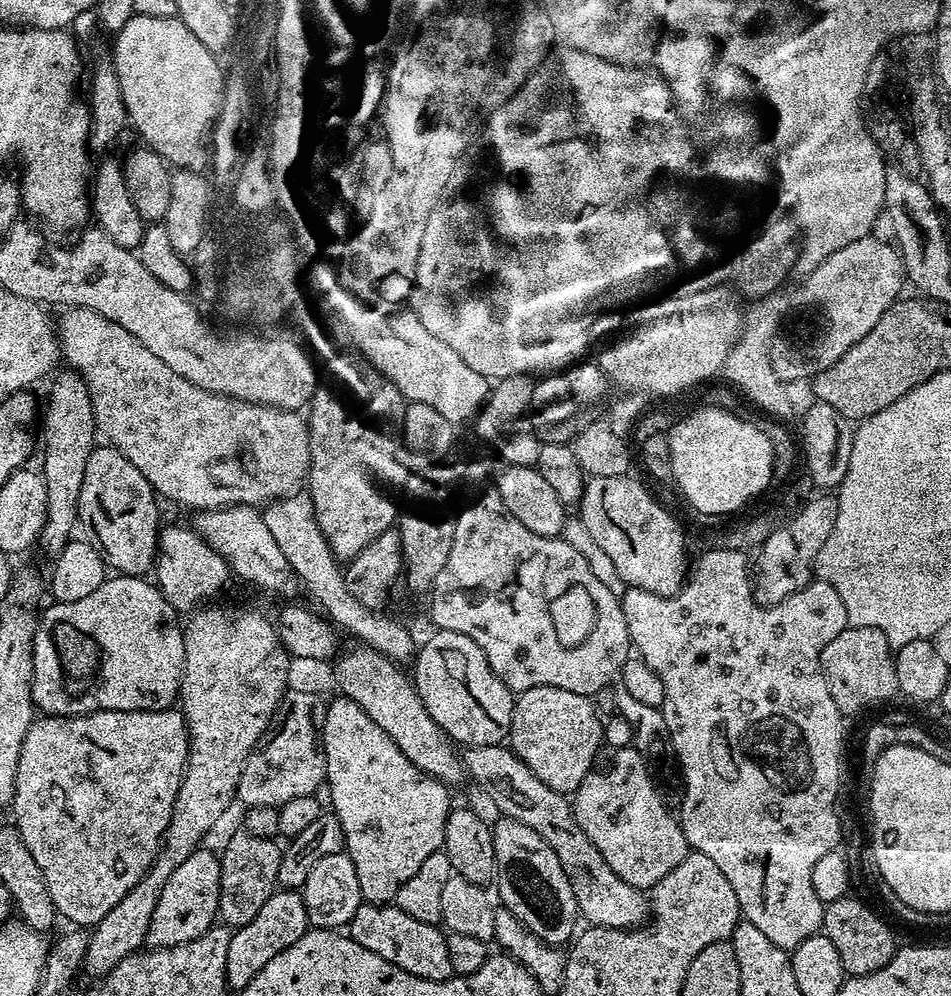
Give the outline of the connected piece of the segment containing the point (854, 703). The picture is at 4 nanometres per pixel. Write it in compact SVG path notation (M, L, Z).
M851 626L844 628L838 638L826 642L820 665L830 686L830 698L834 698L834 706L838 706L838 710L845 714L860 712L871 704L880 704L897 695L896 657L882 630Z

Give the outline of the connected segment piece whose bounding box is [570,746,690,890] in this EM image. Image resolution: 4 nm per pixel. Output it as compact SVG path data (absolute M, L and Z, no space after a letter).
M635 746L617 748L611 753L612 765L605 772L593 770L589 772L579 786L577 786L570 803L572 813L576 816L578 826L586 830L586 838L598 846L598 854L606 858L606 866L622 878L630 886L641 890L650 890L658 882L682 862L689 854L686 834L682 830L679 819L664 805L652 776L648 773L648 764L644 761L645 753Z

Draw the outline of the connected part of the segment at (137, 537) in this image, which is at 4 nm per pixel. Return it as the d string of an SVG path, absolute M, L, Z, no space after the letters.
M93 447L86 461L82 494L78 494L78 524L83 539L98 550L113 573L147 577L156 562L156 543L160 541L162 531L160 508L156 505L158 497L134 462L126 459L116 448L100 447Z

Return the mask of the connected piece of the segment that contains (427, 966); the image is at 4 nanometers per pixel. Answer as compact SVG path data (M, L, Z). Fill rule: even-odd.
M361 903L354 918L346 925L346 932L354 942L358 942L358 946L366 946L366 950L374 950L378 958L386 958L386 962L394 962L398 970L406 970L406 974L414 974L414 978L447 980L453 975L450 954L446 950L445 933L435 924L418 922L418 918L410 918L410 914L406 914L406 910L397 908L395 903Z

